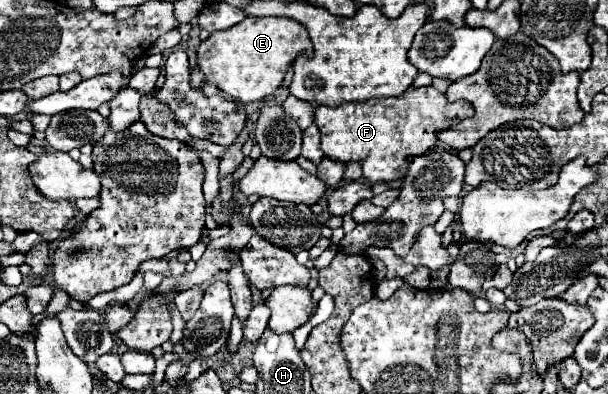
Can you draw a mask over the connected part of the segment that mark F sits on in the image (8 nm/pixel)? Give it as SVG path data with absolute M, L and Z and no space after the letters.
M411 86L397 98L347 102L337 108L315 108L315 124L321 132L321 150L325 152L325 156L343 164L359 162L363 166L363 176L371 184L401 180L407 172L409 156L429 152L437 144L437 130L449 128L451 124L469 116L473 116L471 104L467 104L465 100L449 102L445 94L441 94L433 86Z

